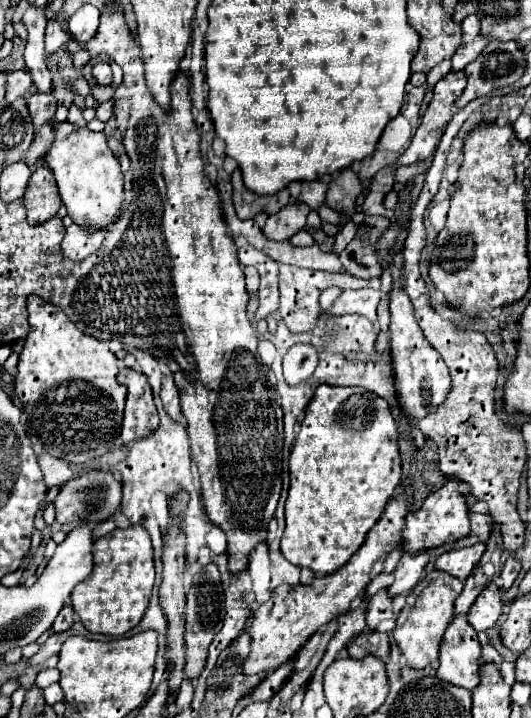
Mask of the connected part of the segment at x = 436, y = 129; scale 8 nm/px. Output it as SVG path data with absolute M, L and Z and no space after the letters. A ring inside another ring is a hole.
M450 71L446 77L442 77L434 87L434 97L426 105L422 123L412 137L408 149L400 155L400 165L408 165L420 159L428 159L436 153L438 141L442 139L442 133L446 129L446 121L450 121L454 113L454 103L462 95L466 87L466 73L464 71Z

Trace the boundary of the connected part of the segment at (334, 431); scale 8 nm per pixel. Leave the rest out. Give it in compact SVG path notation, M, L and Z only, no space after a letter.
M320 385L306 407L300 433L296 435L294 449L290 453L290 489L286 499L286 531L280 543L282 555L298 565L308 567L314 573L330 575L340 569L352 553L358 551L366 533L380 519L388 497L400 483L400 453L396 421L390 413L390 405L362 389L362 387L330 387Z

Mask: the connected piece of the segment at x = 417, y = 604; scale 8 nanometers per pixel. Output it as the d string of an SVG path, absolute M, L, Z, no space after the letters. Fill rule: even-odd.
M434 571L434 573L426 573L424 579L418 581L414 589L418 589L418 593L414 593L412 601L408 601L408 605L400 611L392 635L402 655L406 657L408 665L412 669L424 669L434 659L438 659L438 645L442 641L446 627L454 617L454 601L462 593L464 583L448 575L446 571Z

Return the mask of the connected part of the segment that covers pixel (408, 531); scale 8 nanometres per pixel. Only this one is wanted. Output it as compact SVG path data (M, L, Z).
M450 477L436 493L428 495L424 505L414 511L414 517L406 515L406 529L402 533L404 537L404 549L410 553L416 553L420 549L438 547L442 543L452 543L460 537L466 537L470 533L470 519L468 519L468 505L466 497L458 491L460 481L456 477Z

